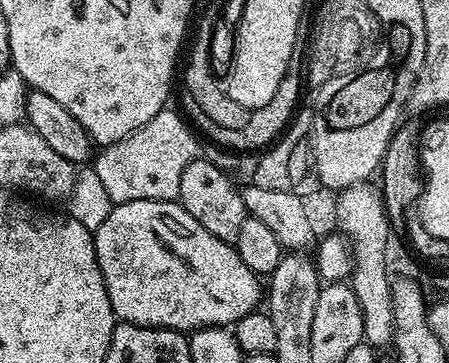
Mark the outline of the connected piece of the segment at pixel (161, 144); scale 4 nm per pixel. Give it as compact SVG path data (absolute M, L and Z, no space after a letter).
M165 107L145 123L145 127L137 127L125 139L117 143L100 148L93 161L93 172L97 179L101 179L101 184L105 186L112 205L129 203L137 199L153 199L154 201L178 201L181 191L181 173L185 167L189 167L191 161L196 160L199 145L195 142L195 137L191 134L189 126L183 122L183 117L179 113L174 113L171 107Z

